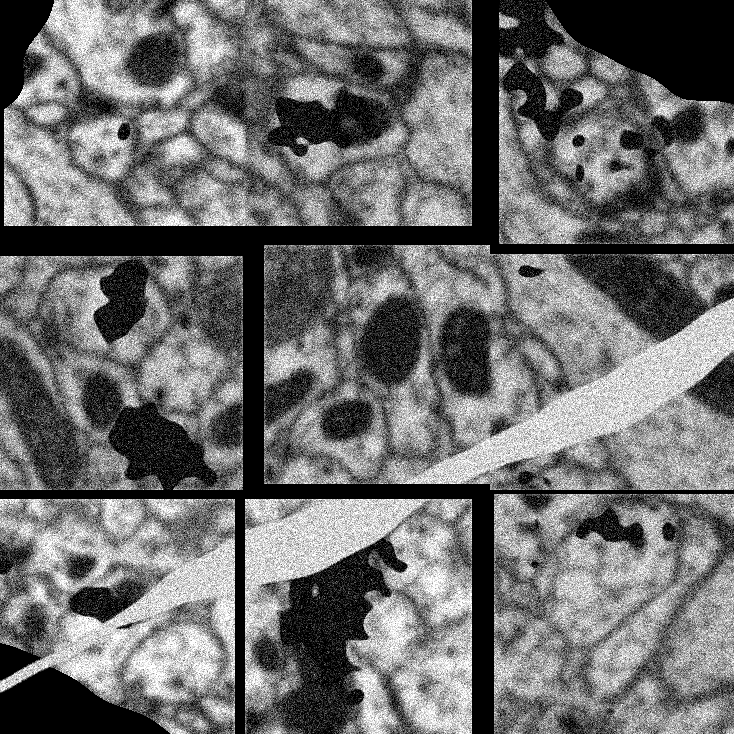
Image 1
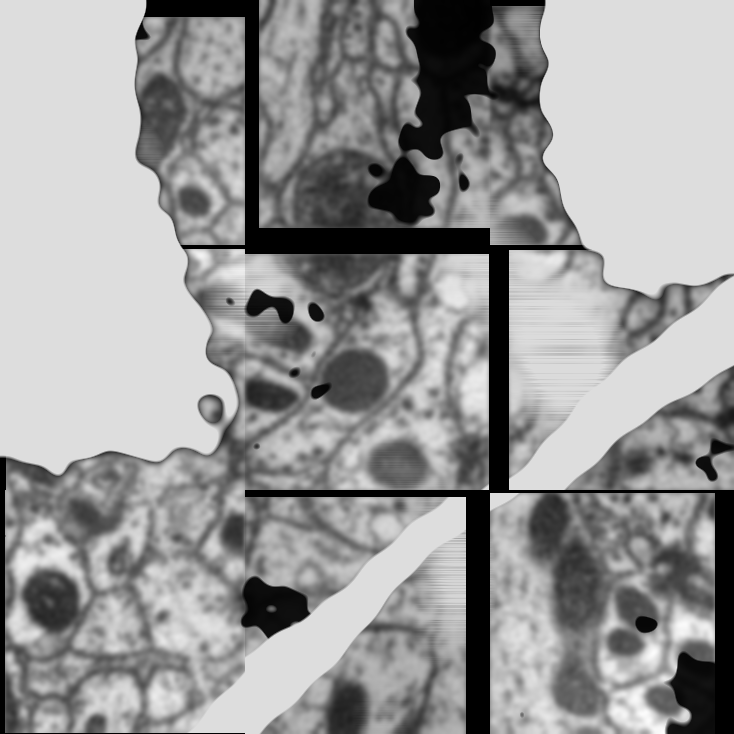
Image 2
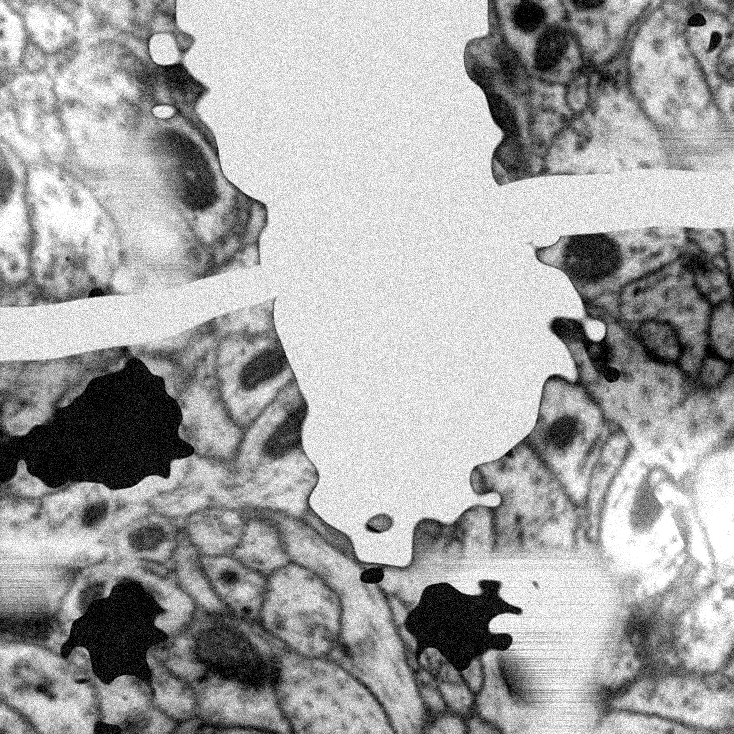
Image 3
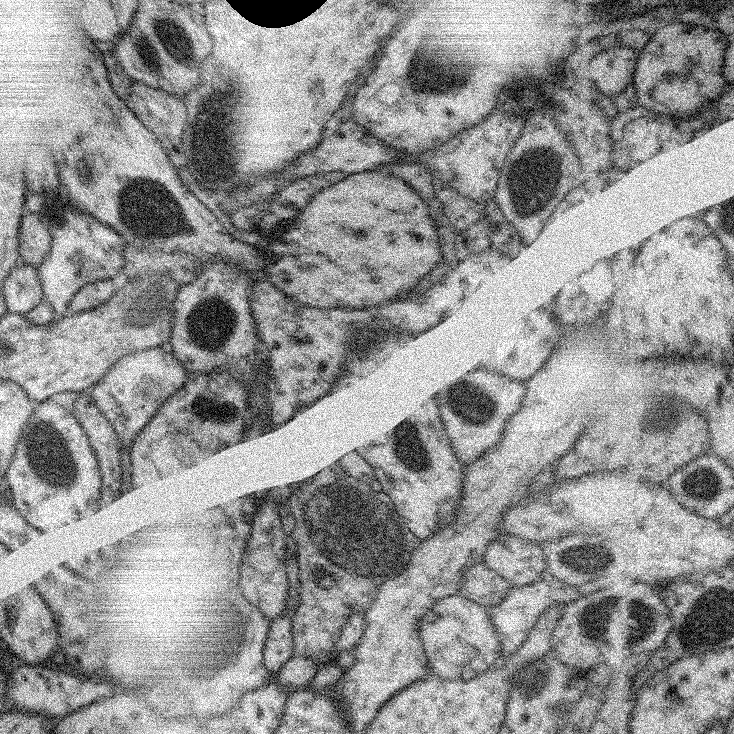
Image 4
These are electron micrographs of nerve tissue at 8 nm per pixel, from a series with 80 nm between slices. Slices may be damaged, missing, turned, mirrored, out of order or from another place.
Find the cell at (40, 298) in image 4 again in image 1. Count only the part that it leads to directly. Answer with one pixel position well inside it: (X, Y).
(563, 65)

